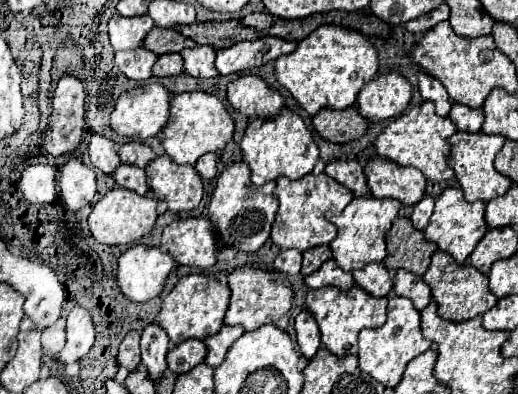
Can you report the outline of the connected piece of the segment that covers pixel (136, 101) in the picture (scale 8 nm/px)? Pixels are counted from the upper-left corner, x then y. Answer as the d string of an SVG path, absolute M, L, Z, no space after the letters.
M144 84L124 92L110 114L112 130L136 140L156 136L168 122L170 96L162 84Z

